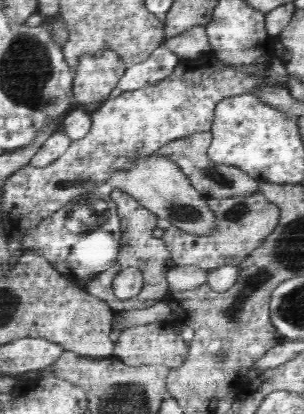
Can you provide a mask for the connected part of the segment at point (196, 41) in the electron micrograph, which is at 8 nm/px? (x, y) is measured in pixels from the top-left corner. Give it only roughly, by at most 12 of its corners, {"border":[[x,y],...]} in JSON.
{"border":[[205,26],[164,41],[181,63],[212,50]]}

